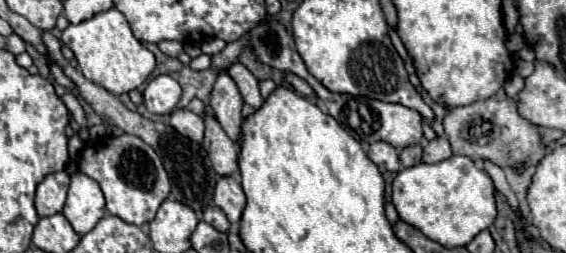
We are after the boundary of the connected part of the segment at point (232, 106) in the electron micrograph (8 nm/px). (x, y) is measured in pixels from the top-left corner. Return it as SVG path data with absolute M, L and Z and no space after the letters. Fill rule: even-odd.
M221 72L213 84L209 108L213 108L215 118L219 120L221 128L227 132L227 136L237 142L239 140L239 126L241 126L241 106L243 98L239 94L237 84L227 72Z

